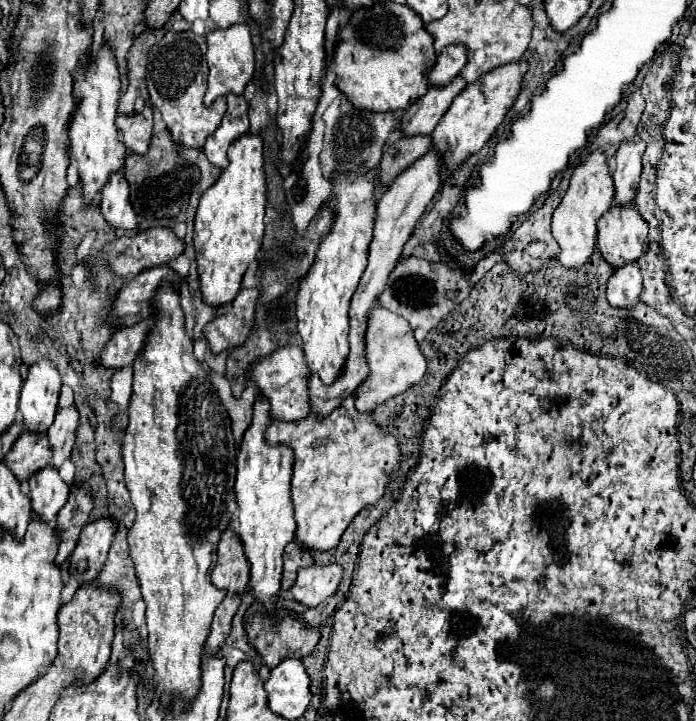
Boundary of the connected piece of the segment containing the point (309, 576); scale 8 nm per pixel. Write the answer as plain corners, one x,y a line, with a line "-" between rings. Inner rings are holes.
315,564
311,568
303,568
297,572
297,580
289,592
299,604
307,608
315,608
335,594
339,580
341,580
341,566

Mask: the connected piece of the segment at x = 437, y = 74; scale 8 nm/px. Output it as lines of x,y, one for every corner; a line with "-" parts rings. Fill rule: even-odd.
451,44
447,46
439,56
435,66
429,70
429,82
435,86
443,86
447,82
453,80
453,76
457,76
463,68
463,64
467,64
467,46
463,44

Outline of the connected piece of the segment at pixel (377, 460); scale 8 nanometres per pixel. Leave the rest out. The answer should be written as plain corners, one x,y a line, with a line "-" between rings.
353,396
343,400
339,408
335,408
323,420
315,420
315,416
307,416
303,420
283,424
281,420
273,420
267,426
265,438
267,444
285,444
295,452
293,476
291,476
291,502
293,502
293,518
297,524
295,540
305,548
315,550
331,550
339,544
341,534
353,520
353,516
363,510
367,504
379,502
385,492
385,484
389,484
397,476
399,468
399,448
397,440
389,434
383,434
379,426
371,420
371,414
361,414
353,406

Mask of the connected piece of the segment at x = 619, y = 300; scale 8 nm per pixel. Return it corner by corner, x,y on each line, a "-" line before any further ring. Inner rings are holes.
629,262
613,270
607,280
607,300
615,308
631,306
641,294
641,270
637,262

